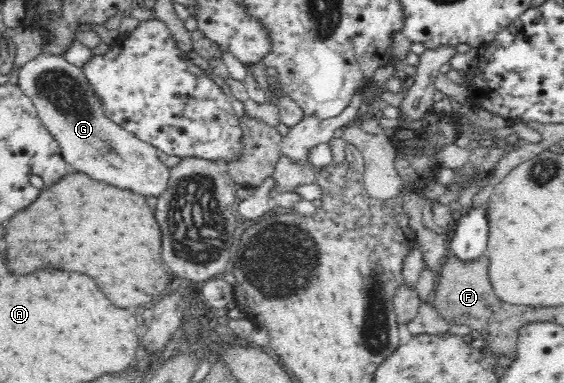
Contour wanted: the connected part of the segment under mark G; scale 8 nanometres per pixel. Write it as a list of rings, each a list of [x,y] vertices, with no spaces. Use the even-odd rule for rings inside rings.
[[[40,54],[19,69],[16,81],[32,99],[40,122],[55,138],[71,170],[87,173],[93,179],[103,179],[121,189],[133,189],[147,197],[165,193],[171,174],[170,167],[159,155],[159,148],[107,115],[101,96],[91,87],[82,67],[61,56]]]

